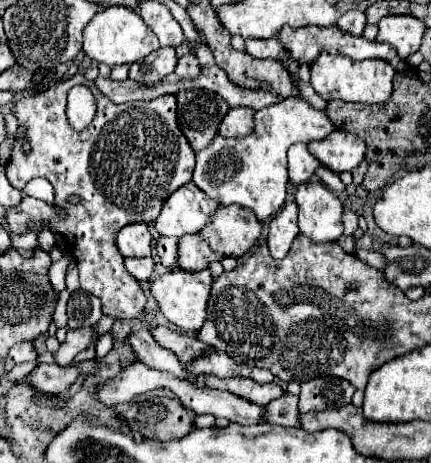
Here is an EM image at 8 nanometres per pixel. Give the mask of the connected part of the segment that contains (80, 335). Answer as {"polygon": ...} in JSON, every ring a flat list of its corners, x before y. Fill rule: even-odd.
{"polygon":[[85,327,85,329,69,329,65,343,61,343,59,351,55,353,55,363,57,365,71,365,73,357,87,349,91,343,97,341,97,331,95,327]]}

